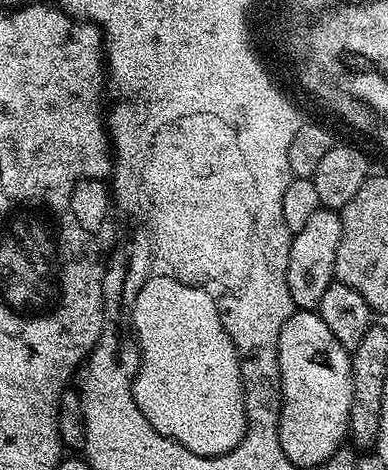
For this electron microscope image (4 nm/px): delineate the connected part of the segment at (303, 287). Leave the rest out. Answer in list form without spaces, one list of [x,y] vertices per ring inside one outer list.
[[[320,208],[313,211],[313,216],[305,222],[299,233],[291,238],[289,247],[289,295],[293,295],[296,310],[318,310],[321,295],[325,295],[325,287],[335,280],[335,264],[337,263],[337,247],[341,243],[341,227],[343,218],[334,209]]]

